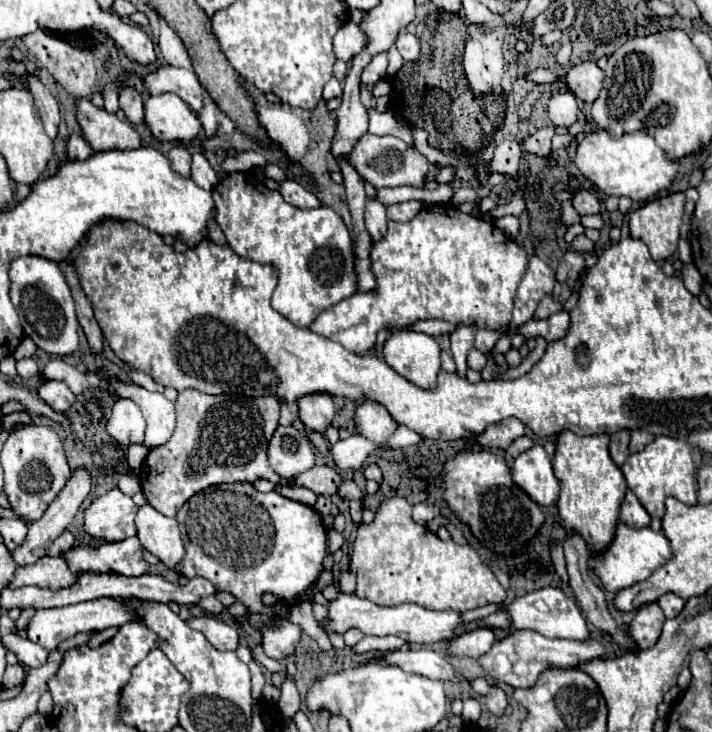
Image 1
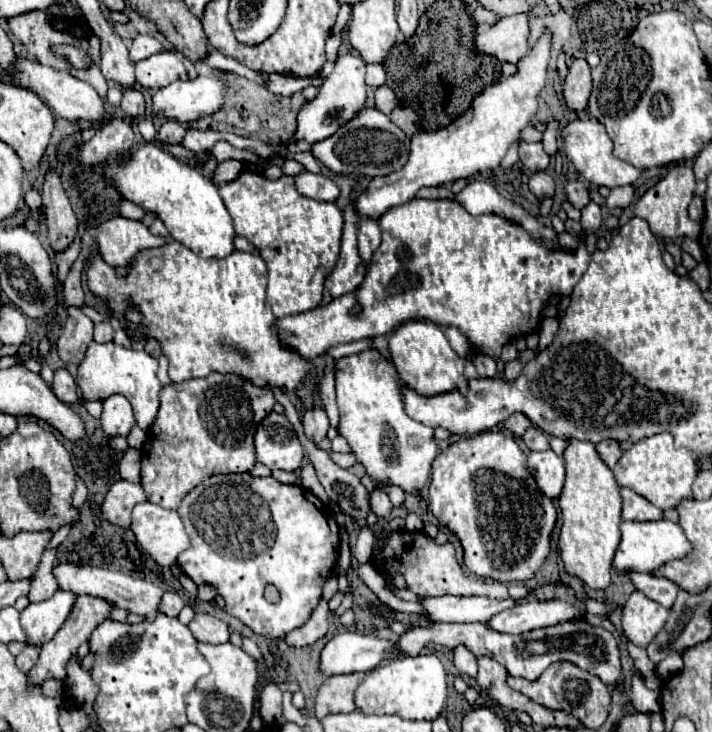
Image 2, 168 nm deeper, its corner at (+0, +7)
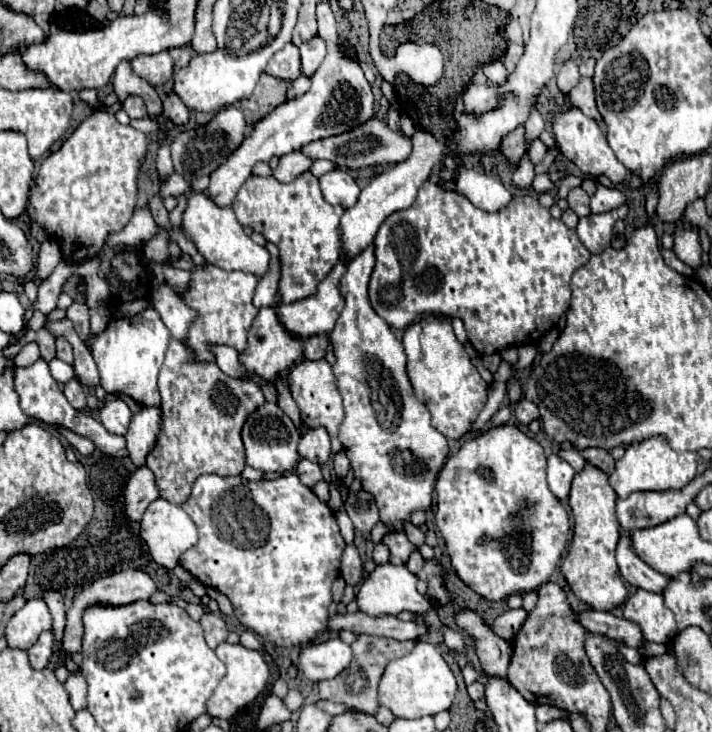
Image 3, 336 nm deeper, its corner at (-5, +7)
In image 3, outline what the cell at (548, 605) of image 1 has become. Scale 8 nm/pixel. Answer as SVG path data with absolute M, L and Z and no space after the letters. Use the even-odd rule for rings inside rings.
M392 562L380 564L360 586L360 592L356 596L358 608L370 616L378 616L378 614L394 614L396 616L402 610L408 610L414 614L426 614L426 612L434 610L434 604L430 602L428 596L418 592L416 582L418 582L418 576L412 574L406 564L392 564Z

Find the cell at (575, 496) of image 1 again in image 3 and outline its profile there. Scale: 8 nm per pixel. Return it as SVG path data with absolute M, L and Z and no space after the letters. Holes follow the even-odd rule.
M586 464L572 480L570 508L574 516L574 538L562 562L566 582L592 610L610 610L620 606L626 598L626 586L616 564L616 546L620 542L622 528L616 518L616 492L608 482L608 474L592 464Z

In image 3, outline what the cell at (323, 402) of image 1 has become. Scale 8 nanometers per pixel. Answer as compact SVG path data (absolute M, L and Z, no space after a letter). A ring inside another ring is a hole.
M324 426L310 428L304 432L298 452L302 458L308 458L312 462L324 464L330 458L330 436Z

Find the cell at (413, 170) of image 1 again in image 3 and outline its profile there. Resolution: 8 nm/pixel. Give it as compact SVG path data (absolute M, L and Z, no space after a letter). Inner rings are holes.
M370 118L368 122L364 122L362 126L340 134L340 136L330 136L324 140L316 140L310 142L306 146L300 148L302 154L306 154L308 158L316 160L316 158L324 158L334 162L338 168L350 168L350 170L360 170L360 168L368 168L368 166L380 166L380 164L396 164L402 162L410 156L412 152L412 144L410 138L406 138L402 132L394 132L388 128L388 124L380 118Z

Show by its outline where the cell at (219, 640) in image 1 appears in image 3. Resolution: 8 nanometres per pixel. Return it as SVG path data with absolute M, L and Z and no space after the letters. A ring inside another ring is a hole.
M204 614L200 618L200 624L202 624L202 630L204 630L204 636L206 636L206 644L210 648L216 648L218 644L226 642L228 638L228 628L226 628L226 622L222 620L222 616L218 614Z

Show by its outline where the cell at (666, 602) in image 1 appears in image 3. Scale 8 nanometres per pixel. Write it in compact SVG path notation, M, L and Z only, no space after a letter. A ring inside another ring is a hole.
M622 532L618 548L616 548L616 560L618 560L618 568L622 578L632 584L634 588L642 588L648 592L656 592L662 594L668 588L670 578L666 574L656 572L654 568L650 568L648 564L644 564L630 548L630 534Z

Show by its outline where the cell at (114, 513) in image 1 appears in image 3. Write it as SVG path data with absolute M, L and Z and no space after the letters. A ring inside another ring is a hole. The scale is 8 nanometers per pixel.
M140 466L128 480L126 490L124 490L124 510L126 516L134 522L140 522L146 506L156 500L158 488L154 484L154 474L150 472L148 466Z

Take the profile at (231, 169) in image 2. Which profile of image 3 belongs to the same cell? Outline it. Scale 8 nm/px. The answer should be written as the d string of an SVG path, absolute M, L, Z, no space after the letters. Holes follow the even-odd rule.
M329 3L318 4L316 14L318 35L328 44L326 62L322 62L322 66L312 76L312 88L304 96L284 102L274 112L270 112L264 120L252 126L242 146L238 146L238 150L234 150L234 154L230 154L230 158L222 166L218 166L214 174L210 174L210 186L206 192L220 206L230 206L234 202L234 194L238 194L240 186L252 176L252 166L258 160L268 162L272 154L284 156L314 140L344 134L374 116L374 96L370 84L364 78L360 62L354 56L350 56L348 50L342 50L344 44L338 32L338 22Z

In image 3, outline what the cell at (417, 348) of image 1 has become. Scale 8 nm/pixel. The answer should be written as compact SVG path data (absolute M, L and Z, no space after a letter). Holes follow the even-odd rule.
M424 316L412 322L402 338L408 356L408 376L418 398L428 406L434 428L446 438L464 436L486 404L488 384L472 366L464 346L456 340L450 320L440 316Z

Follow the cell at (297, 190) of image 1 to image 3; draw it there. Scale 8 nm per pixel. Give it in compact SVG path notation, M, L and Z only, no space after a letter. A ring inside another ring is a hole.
M338 168L320 176L320 190L326 202L338 204L342 208L354 206L360 194L360 188L354 182L354 178L346 170L338 170Z

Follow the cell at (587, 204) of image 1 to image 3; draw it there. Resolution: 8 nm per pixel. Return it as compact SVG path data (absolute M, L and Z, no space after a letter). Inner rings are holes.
M578 186L578 188L572 188L570 194L568 194L568 204L570 204L570 210L574 210L578 216L588 216L590 214L590 196Z

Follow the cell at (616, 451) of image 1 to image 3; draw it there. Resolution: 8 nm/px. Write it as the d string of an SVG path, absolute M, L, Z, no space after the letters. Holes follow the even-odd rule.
M586 448L582 454L584 454L586 462L594 464L596 468L600 468L600 470L604 470L608 474L614 470L614 458L612 458L610 450L604 450L604 448Z

